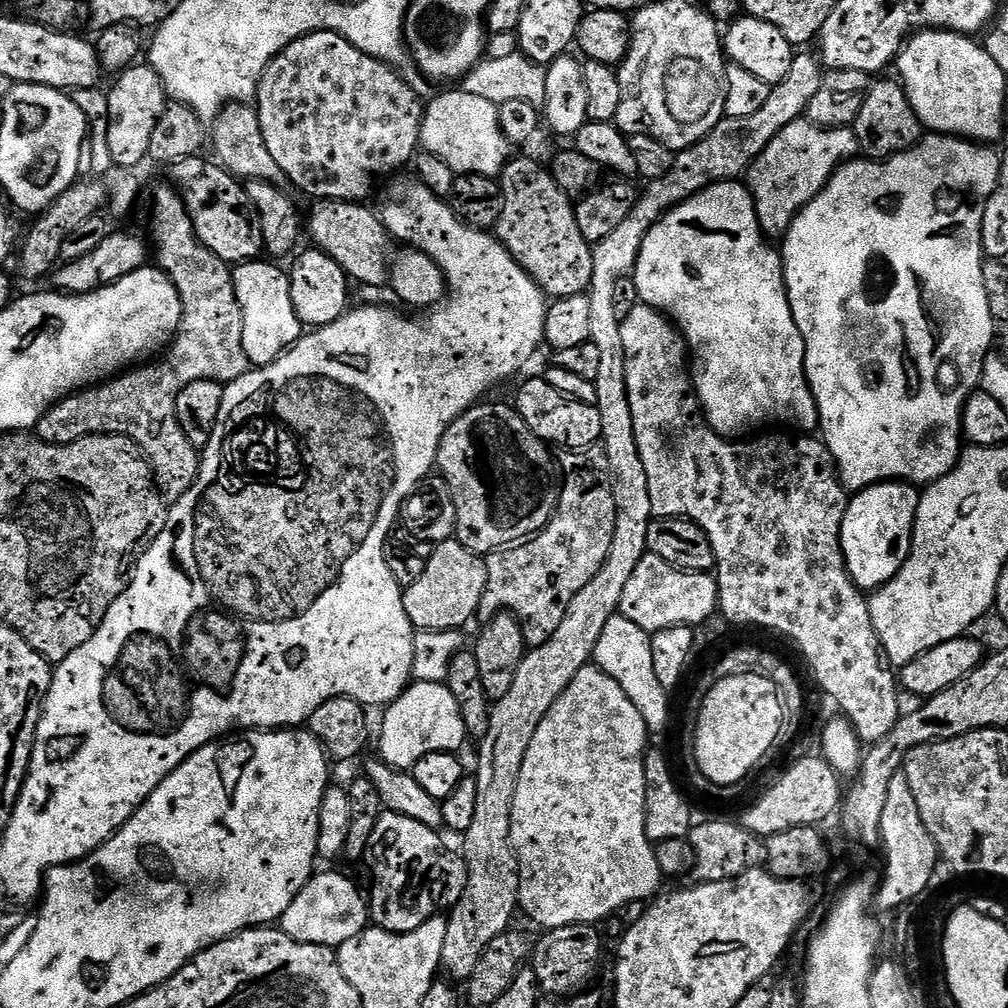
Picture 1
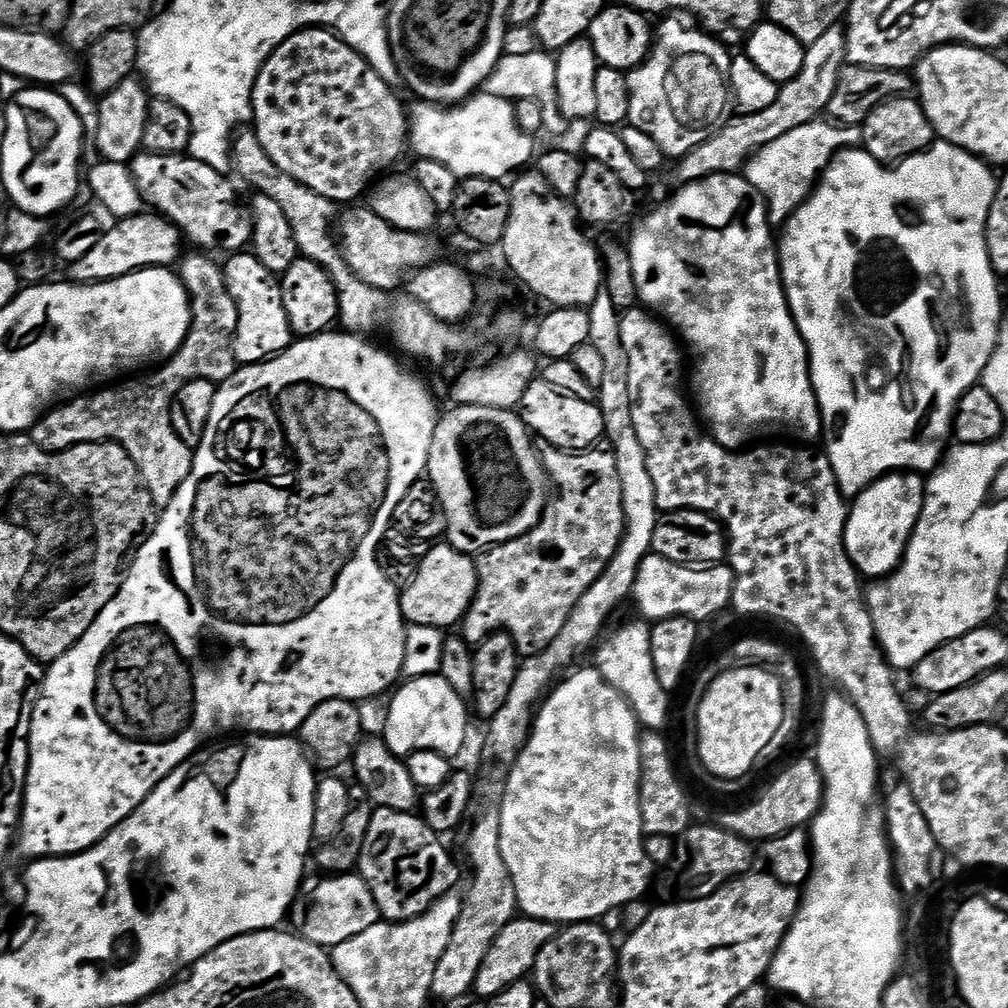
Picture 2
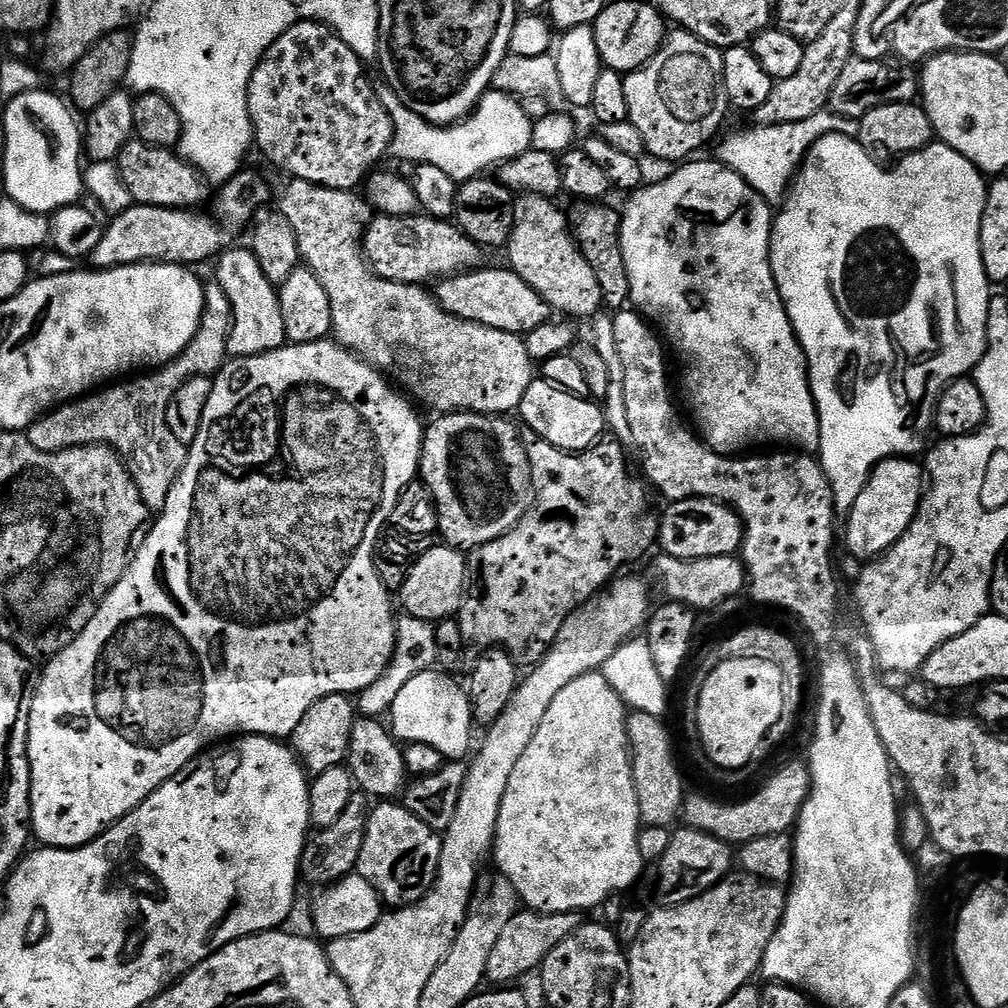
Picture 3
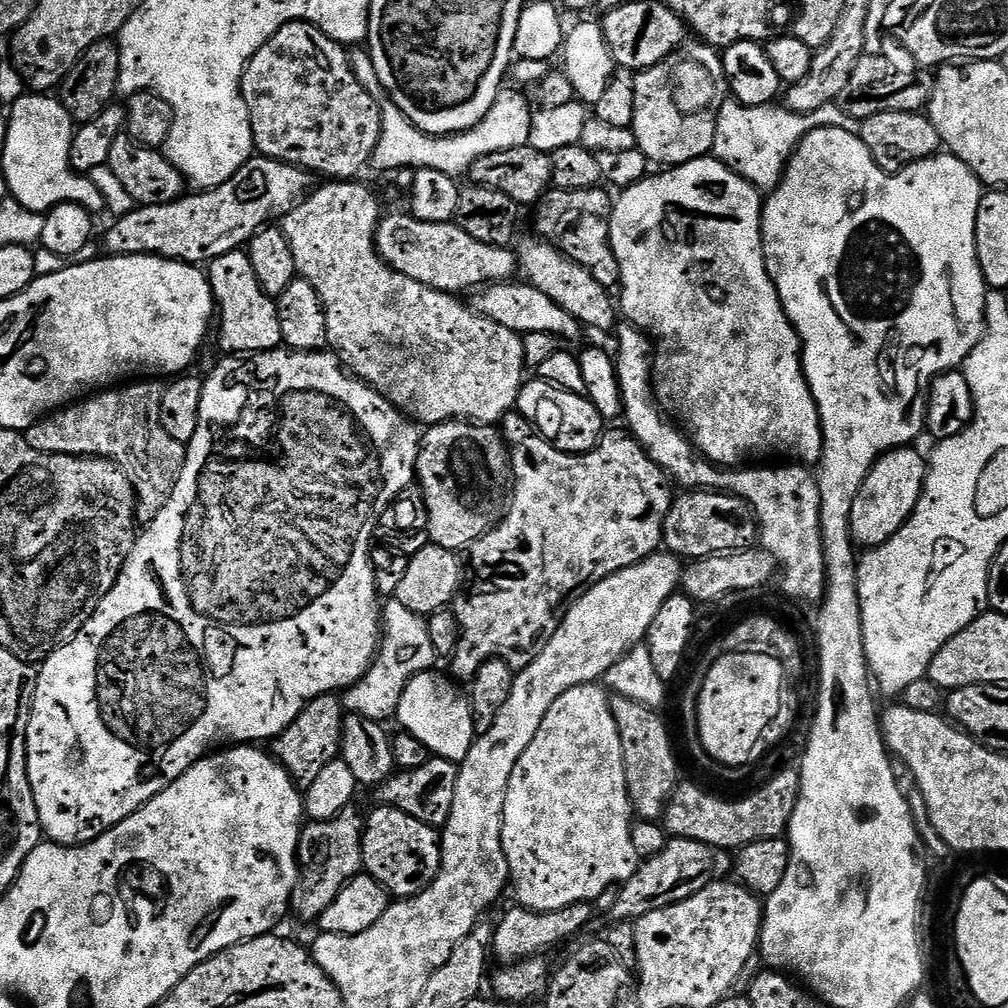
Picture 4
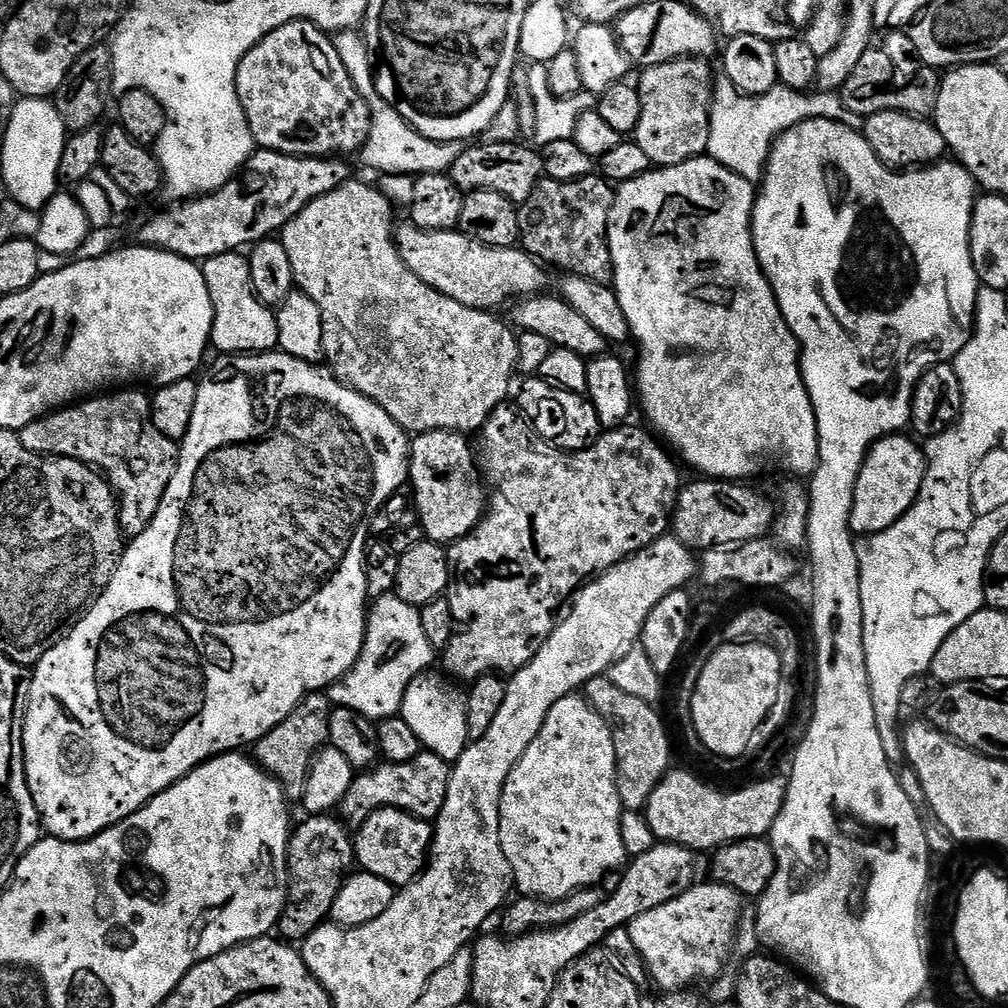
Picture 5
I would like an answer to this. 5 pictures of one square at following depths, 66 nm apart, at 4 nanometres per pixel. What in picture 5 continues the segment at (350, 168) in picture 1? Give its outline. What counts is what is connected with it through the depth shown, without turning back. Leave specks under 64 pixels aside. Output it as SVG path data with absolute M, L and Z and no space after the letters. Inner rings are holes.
M291 20L286 26L278 26L251 48L236 71L236 89L250 134L260 148L291 156L348 158L351 152L359 153L370 138L370 106L358 94L346 66L342 66L333 37L308 20Z

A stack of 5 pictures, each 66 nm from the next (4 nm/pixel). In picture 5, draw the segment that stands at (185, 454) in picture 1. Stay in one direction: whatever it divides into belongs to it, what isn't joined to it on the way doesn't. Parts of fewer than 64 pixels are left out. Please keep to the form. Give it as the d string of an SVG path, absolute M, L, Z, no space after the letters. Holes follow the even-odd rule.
M124 390L53 410L47 416L31 420L19 429L18 435L26 450L74 458L103 472L118 497L120 529L125 537L131 538L142 534L142 530L150 526L154 514L158 514L170 478L176 473L180 450L177 441L166 438L152 421L149 393L120 391Z

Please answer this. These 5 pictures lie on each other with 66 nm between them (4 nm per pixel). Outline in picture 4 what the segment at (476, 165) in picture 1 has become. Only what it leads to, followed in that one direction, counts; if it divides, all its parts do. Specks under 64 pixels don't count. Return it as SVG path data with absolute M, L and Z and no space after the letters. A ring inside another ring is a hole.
M356 50L351 53L352 69L362 82L362 86L380 103L380 117L382 118L382 134L378 138L378 146L372 155L371 167L380 172L391 174L397 168L429 168L442 170L447 176L463 177L478 158L486 158L486 154L494 154L498 150L514 150L525 147L530 138L533 105L528 105L528 100L520 92L502 90L486 118L478 122L470 130L454 132L451 136L429 136L398 110L398 106L388 97L388 92L378 78L378 70L374 70L374 62L367 51ZM356 52L356 53L355 53Z

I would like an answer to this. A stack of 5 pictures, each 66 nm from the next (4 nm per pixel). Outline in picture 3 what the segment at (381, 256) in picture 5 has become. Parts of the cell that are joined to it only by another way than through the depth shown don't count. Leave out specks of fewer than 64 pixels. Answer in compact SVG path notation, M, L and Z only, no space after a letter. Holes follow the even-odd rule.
M289 179L287 183L281 186L280 192L278 188L278 200L280 196L278 211L290 222L290 226L294 226L294 238L298 238L298 250L300 251L300 259L303 267L309 268L316 275L318 282L322 282L322 286L326 289L326 295L330 298L332 336L334 337L335 343L342 345L346 350L355 352L361 360L368 361L373 368L377 368L379 372L383 372L389 381L399 385L417 405L425 404L426 407L433 408L433 413L480 412L483 416L504 416L505 414L515 413L519 409L522 398L534 379L534 373L532 373L534 361L530 358L530 354L526 350L526 346L521 337L510 334L509 332L503 332L502 330L494 330L490 326L482 326L479 322L470 322L469 320L458 318L454 314L442 310L442 306L436 301L435 295L427 287L419 284L390 282L386 278L377 276L375 272L371 271L362 251L362 233L370 219L368 201L364 199L363 195L357 194L355 191L343 192L342 190L330 190L317 184L311 184L305 180Z

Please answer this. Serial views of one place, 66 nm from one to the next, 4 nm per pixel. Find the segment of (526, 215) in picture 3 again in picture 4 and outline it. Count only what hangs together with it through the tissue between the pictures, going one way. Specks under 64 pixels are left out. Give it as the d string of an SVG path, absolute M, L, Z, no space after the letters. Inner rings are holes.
M531 235L524 241L521 239L518 247L518 264L522 272L528 275L525 276L527 283L542 290L542 294L548 295L550 302L562 306L566 314L574 314L576 321L585 329L597 328L600 332L611 333L618 324L618 304L613 293L603 288L588 269L574 262L565 252L559 252L551 242L539 235Z

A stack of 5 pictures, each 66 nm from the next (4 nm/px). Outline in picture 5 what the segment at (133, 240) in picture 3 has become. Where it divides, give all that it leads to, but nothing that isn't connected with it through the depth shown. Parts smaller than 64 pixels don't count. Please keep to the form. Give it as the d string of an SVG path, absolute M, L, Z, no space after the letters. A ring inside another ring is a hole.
M260 148L253 151L250 159L244 163L244 167L237 172L236 177L217 192L209 192L207 196L173 203L168 206L172 208L150 217L137 230L135 243L146 248L161 248L164 252L197 262L209 260L218 254L240 252L279 233L307 204L314 202L314 198L322 194L330 194L330 190L345 184L350 178L350 172L344 164L347 163L340 158L291 156Z

